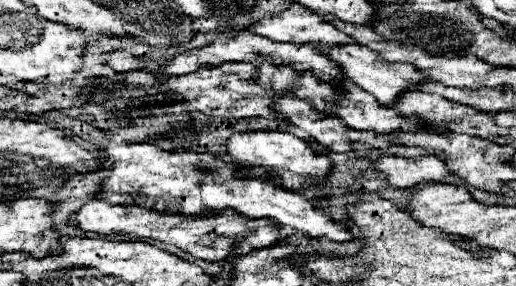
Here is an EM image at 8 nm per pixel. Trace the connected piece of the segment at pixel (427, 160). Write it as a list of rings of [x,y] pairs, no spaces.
[[[384,153],[374,161],[380,171],[388,175],[390,185],[394,187],[414,187],[420,183],[452,183],[462,185],[462,179],[454,175],[442,159],[436,155],[422,155],[414,159],[392,157]]]

